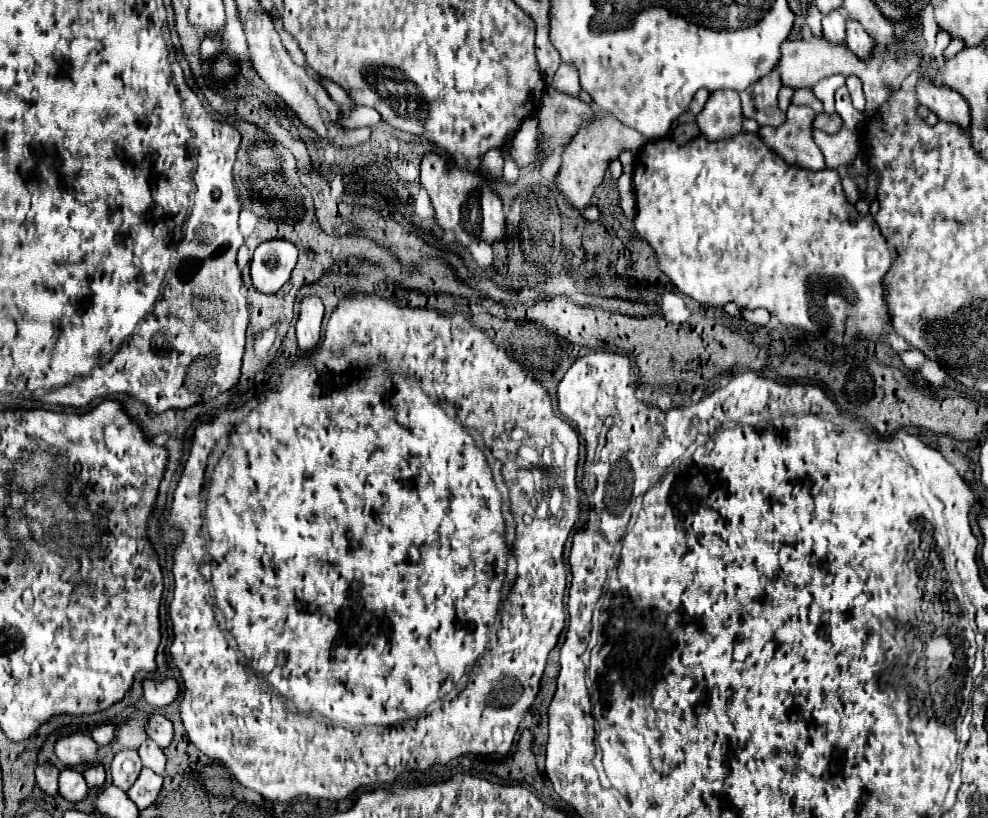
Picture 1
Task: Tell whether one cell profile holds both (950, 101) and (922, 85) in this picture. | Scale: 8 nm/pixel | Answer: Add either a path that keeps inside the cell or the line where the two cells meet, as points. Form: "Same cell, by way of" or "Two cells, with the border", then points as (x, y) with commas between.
Same cell, by way of (937, 93)

